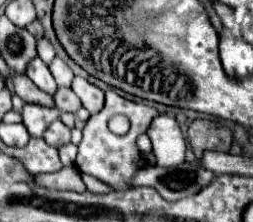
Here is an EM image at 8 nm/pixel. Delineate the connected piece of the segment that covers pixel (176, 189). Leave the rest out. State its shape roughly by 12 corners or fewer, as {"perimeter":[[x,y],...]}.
{"perimeter":[[180,163],[144,167],[132,187],[152,187],[164,199],[198,193],[214,173]]}

